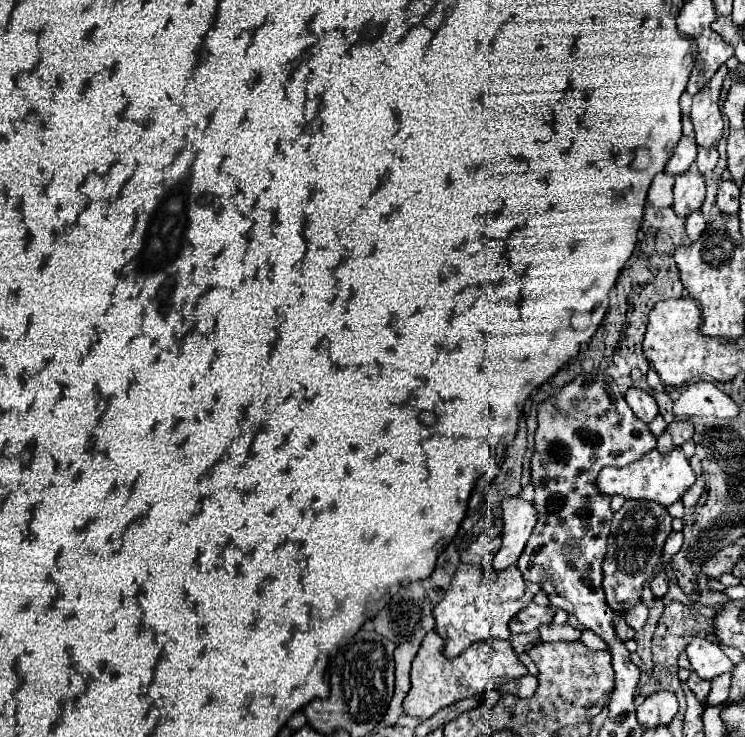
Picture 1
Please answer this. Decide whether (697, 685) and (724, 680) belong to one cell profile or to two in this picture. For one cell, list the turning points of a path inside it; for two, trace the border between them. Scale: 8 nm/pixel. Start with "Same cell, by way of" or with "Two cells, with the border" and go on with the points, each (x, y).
Two cells, with the border (707, 706), (707, 698), (710, 694), (711, 689), (711, 681)

